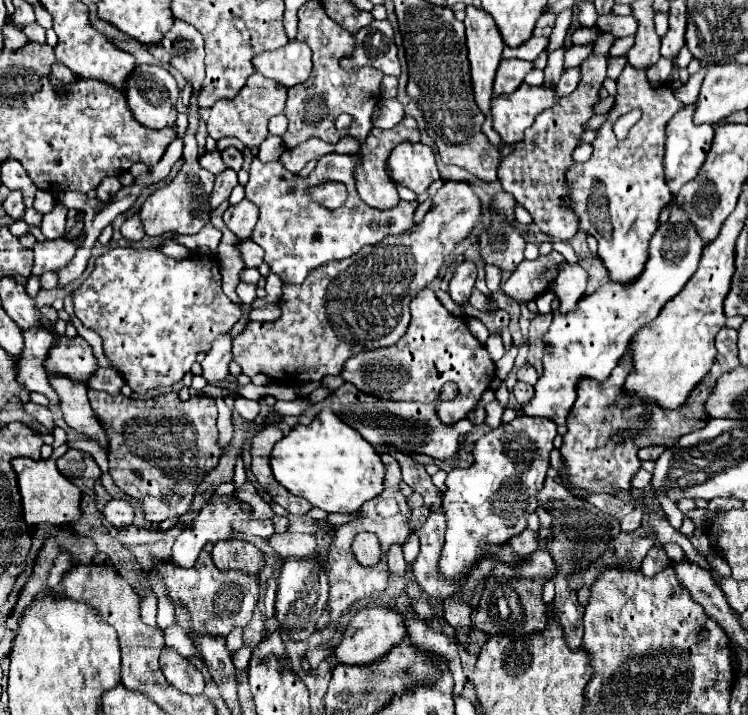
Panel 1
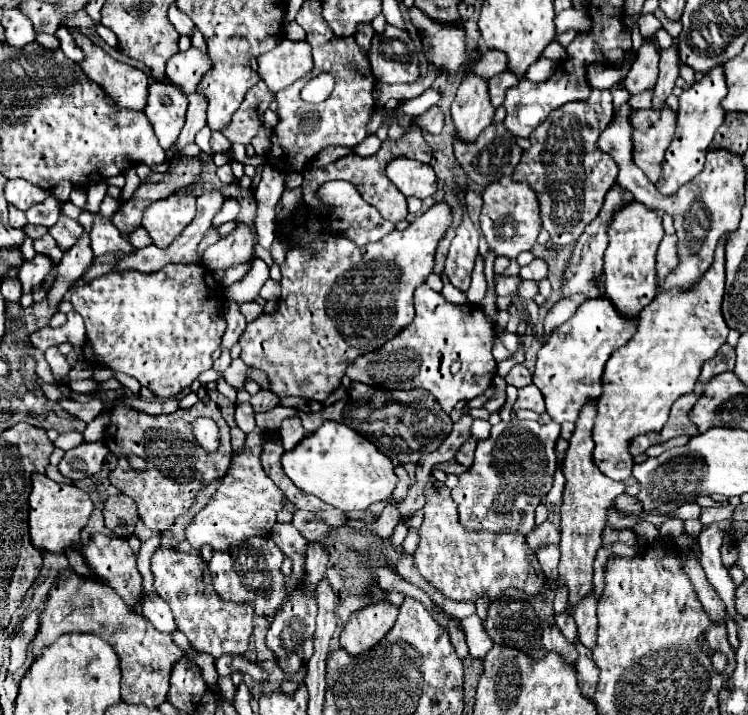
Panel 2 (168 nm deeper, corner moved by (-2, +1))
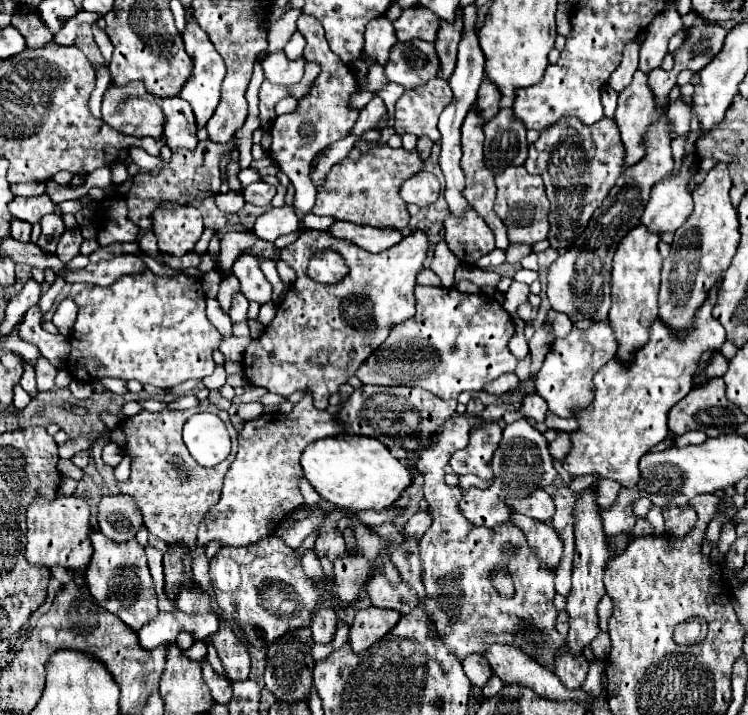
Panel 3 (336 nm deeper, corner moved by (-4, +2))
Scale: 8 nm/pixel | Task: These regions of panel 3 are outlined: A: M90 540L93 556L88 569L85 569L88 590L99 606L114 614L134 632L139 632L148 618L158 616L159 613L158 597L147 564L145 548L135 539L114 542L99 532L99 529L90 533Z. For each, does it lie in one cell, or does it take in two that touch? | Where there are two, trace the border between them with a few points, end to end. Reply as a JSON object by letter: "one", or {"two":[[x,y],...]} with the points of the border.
{"A":"one"}

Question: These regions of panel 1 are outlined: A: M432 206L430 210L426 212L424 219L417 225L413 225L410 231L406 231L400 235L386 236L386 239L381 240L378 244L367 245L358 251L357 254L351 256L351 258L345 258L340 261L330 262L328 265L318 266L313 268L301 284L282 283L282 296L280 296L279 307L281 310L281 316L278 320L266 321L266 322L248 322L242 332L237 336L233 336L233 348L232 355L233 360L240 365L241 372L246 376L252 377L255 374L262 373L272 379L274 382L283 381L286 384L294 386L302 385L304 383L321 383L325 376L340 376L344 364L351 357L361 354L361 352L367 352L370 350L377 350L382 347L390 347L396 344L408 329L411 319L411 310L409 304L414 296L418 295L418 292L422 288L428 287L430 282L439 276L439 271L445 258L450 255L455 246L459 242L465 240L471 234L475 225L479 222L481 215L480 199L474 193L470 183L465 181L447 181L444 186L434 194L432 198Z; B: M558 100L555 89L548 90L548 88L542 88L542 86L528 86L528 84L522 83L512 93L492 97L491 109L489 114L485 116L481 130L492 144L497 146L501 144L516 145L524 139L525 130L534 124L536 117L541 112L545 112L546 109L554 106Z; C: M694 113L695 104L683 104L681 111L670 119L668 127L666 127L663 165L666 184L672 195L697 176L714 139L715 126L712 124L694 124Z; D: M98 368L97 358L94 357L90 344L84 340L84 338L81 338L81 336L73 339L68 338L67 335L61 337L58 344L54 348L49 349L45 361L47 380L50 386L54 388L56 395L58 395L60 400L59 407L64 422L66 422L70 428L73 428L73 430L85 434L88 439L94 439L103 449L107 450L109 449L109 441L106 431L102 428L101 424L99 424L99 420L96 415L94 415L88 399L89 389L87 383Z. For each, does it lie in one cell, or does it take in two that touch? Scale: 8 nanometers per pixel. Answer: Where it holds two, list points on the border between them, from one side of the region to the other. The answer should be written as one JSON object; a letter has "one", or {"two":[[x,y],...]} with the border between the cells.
{"A":"one","B":{"two":[[490,113],[493,129],[498,134],[502,143]]},"C":"one","D":{"two":[[45,369],[47,368],[56,374],[63,374],[76,381],[86,383]]}}

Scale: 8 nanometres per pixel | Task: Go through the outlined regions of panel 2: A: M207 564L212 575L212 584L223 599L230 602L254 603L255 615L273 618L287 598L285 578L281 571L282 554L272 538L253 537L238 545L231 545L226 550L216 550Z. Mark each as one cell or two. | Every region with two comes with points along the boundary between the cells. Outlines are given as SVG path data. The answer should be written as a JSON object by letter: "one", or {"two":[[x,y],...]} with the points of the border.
{"A":"one"}

